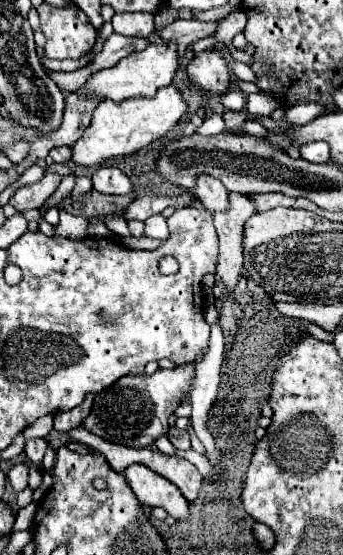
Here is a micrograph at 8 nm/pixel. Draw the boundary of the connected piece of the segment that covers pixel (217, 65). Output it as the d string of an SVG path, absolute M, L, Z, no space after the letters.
M220 44L194 56L190 64L186 66L186 72L188 72L190 82L202 88L204 92L220 94L220 96L230 92L232 78L230 78L228 62L224 60Z

